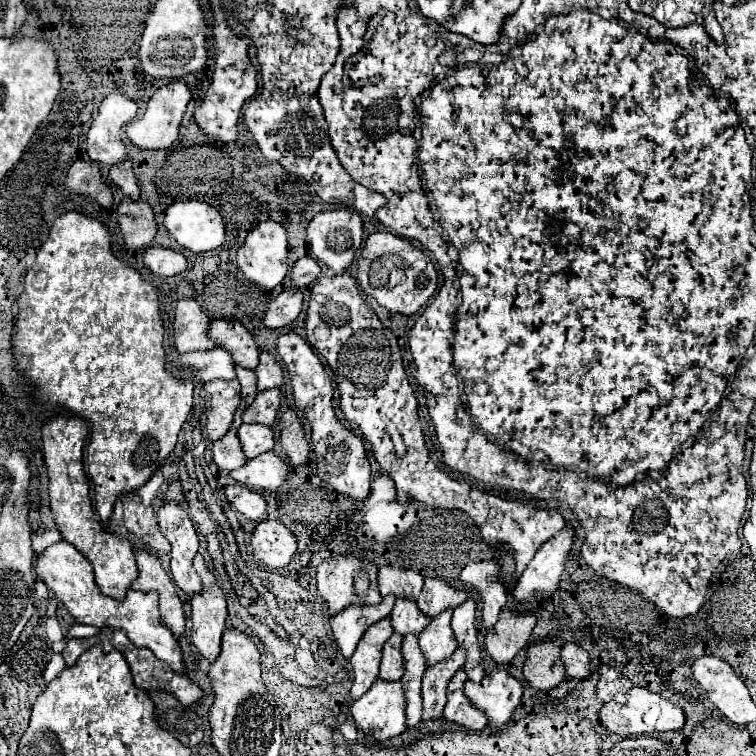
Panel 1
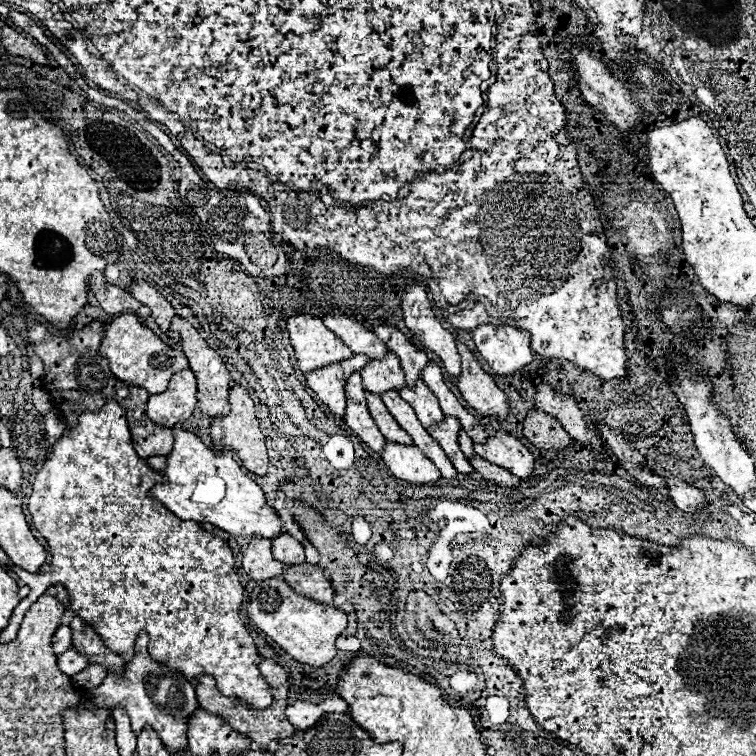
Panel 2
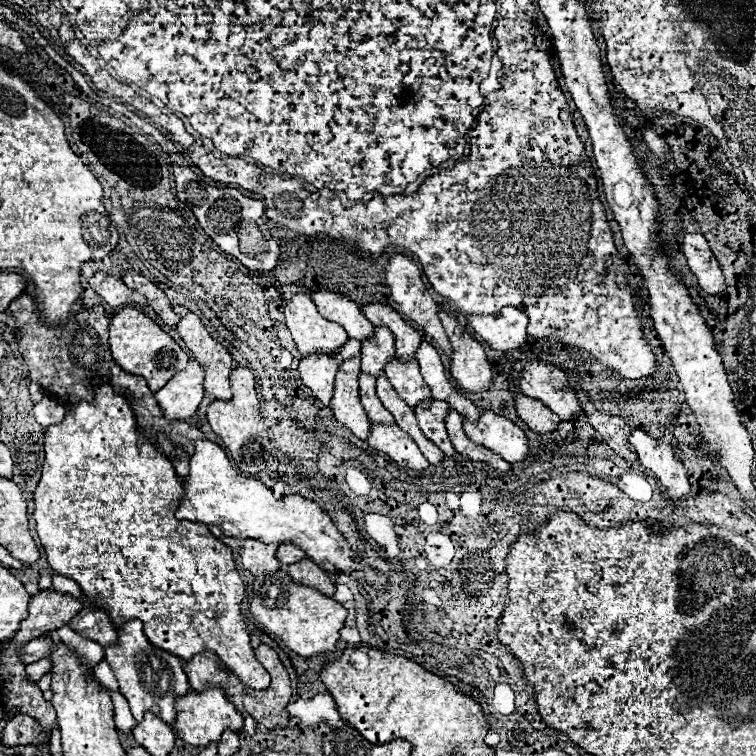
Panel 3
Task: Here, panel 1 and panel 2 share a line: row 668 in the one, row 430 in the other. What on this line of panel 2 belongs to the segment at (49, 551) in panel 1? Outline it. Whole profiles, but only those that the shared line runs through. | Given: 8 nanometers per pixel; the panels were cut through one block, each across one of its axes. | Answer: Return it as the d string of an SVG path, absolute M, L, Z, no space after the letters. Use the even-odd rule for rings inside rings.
M172 428L172 432L174 450L168 454L166 470L162 470L168 484L152 488L150 494L156 500L160 500L180 520L210 522L234 536L258 536L272 540L286 532L284 520L266 506L262 488L240 470L232 450L210 450L196 434L182 428Z

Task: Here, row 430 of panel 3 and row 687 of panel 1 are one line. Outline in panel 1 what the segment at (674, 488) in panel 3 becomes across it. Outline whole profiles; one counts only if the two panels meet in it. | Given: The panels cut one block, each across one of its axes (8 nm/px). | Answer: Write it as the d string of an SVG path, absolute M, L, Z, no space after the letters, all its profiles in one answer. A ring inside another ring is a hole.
M634 686L628 694L628 702L626 704L618 704L618 702L606 702L600 710L600 722L612 730L614 734L620 736L640 736L640 734L652 734L652 732L666 732L666 730L680 730L684 726L684 712L672 704L670 700L666 700L664 696L650 692L642 686Z

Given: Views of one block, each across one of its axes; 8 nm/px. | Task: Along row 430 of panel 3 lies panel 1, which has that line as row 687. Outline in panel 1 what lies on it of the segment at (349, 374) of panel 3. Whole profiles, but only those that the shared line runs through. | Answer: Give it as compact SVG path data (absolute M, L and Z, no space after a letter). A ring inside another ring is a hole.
M382 618L380 622L372 624L364 632L364 638L358 642L358 646L350 658L350 662L354 666L354 684L350 688L348 704L358 700L372 686L372 682L378 678L382 646L392 636L392 632L394 632L394 628L390 626L390 618Z

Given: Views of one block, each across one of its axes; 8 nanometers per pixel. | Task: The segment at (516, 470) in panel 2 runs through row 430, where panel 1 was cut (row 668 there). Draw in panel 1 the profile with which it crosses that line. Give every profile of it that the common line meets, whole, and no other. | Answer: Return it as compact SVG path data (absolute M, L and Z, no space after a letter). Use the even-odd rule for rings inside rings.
M496 668L482 678L482 682L466 682L464 692L468 700L488 714L488 726L504 726L522 698L522 684L508 670Z

